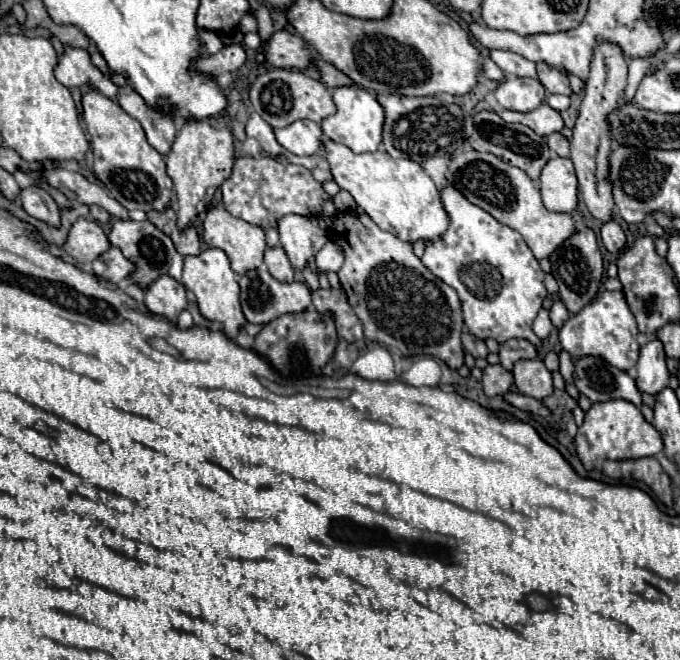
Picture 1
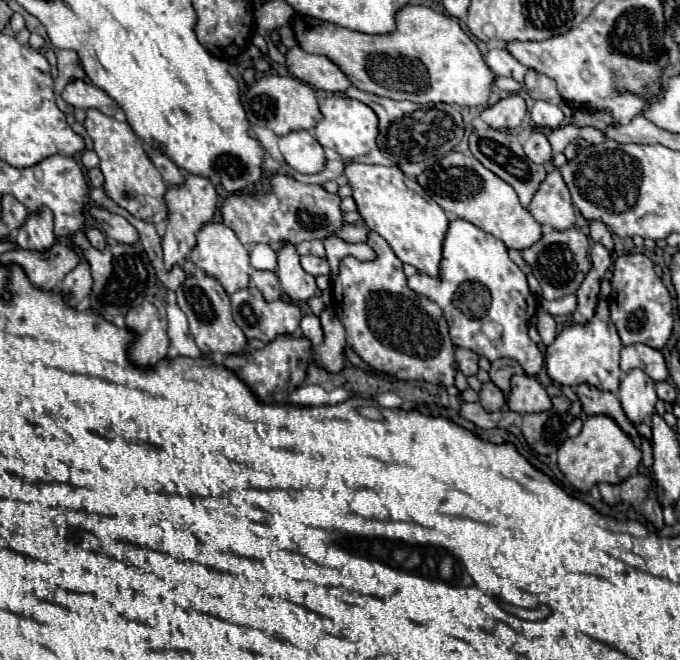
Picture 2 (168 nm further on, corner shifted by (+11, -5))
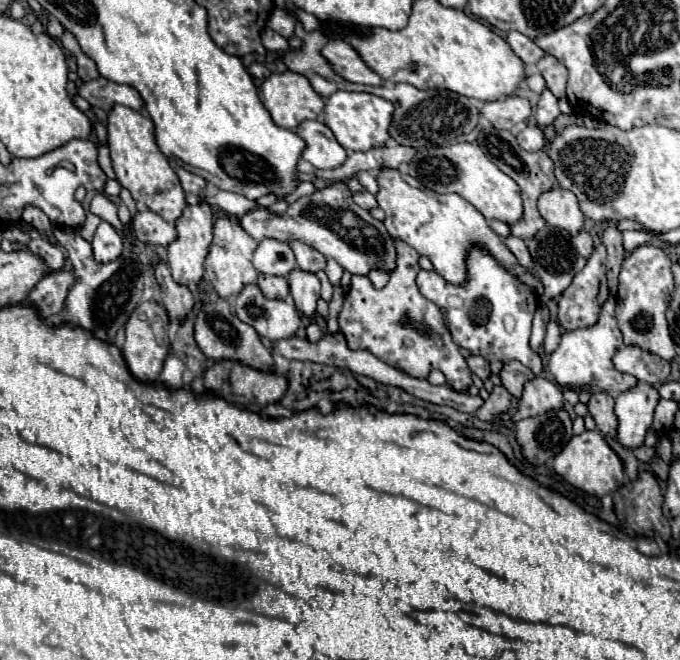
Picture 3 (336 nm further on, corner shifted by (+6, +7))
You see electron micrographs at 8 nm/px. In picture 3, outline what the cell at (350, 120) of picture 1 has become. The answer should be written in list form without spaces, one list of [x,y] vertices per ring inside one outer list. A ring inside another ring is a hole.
[[[335,91],[325,101],[325,125],[335,133],[335,139],[353,151],[369,151],[373,147],[381,147],[389,139],[389,125],[393,119],[393,103],[381,99],[371,93],[351,93],[351,91]]]

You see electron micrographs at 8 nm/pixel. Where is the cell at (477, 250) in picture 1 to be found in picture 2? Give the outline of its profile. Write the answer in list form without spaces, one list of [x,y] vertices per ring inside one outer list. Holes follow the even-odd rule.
[[[452,219],[442,247],[442,261],[438,277],[416,273],[408,279],[412,291],[436,301],[450,325],[450,339],[454,345],[470,349],[490,361],[500,357],[516,359],[526,375],[536,375],[542,367],[542,353],[538,345],[528,337],[528,321],[536,313],[536,297],[530,293],[526,275],[508,257],[508,247],[494,235],[482,231],[470,221]],[[484,323],[496,323],[502,327],[498,341],[488,339],[482,333]]]

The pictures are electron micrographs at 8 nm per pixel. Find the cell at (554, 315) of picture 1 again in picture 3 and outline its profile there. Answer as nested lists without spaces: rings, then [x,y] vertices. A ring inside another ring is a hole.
[[[551,321],[551,323],[547,325],[547,333],[545,333],[545,341],[543,341],[543,349],[545,349],[545,353],[555,351],[555,347],[559,345],[559,337],[561,337],[559,325],[557,325],[555,321]]]

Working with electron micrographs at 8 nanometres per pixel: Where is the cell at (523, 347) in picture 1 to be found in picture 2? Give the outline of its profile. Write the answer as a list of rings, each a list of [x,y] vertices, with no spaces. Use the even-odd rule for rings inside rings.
[[[496,359],[490,367],[490,379],[504,395],[510,391],[510,377],[516,373],[524,373],[524,371],[518,363],[514,363],[514,359]]]

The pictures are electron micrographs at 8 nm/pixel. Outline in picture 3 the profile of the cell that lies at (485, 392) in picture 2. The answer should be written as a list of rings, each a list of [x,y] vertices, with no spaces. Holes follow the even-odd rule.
[[[499,385],[493,389],[491,397],[479,407],[479,411],[475,411],[475,417],[481,421],[493,421],[497,415],[505,413],[509,405],[511,405],[511,395],[503,385]]]

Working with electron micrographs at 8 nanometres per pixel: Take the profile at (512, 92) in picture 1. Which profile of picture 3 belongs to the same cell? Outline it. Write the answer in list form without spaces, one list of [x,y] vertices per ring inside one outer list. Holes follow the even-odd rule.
[[[511,95],[501,101],[483,103],[481,113],[495,129],[513,129],[531,115],[531,105],[527,99]]]

